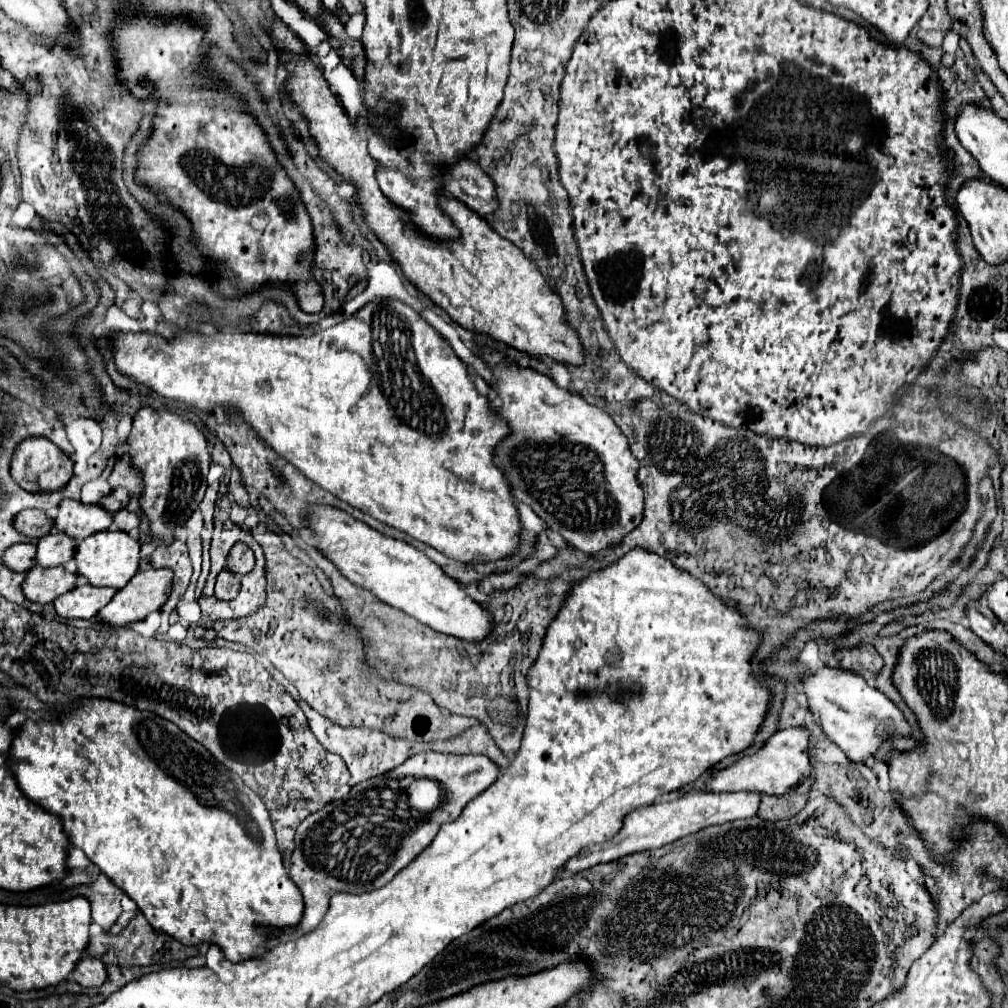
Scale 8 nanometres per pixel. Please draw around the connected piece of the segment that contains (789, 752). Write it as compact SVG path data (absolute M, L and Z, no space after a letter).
M797 727L797 729L777 731L757 753L745 755L737 763L713 773L705 783L705 791L713 791L713 793L755 791L755 793L767 793L767 795L783 795L809 777L811 767L809 767L807 749L809 749L807 729Z

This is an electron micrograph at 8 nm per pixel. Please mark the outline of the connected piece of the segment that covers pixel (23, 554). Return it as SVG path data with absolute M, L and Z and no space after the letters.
M15 543L13 547L5 549L5 555L1 559L9 569L13 569L17 573L25 573L35 565L35 545L33 543Z

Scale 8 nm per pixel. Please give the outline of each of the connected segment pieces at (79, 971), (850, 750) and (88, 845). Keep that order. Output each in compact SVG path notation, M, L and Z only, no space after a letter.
M93 957L81 959L71 975L73 975L73 981L77 981L83 987L99 987L107 977L105 965Z
M821 667L815 673L801 677L801 687L807 695L809 711L819 715L819 725L825 735L855 763L863 763L873 755L883 741L887 723L893 723L901 735L909 733L909 725L901 711L875 687L871 687L859 673L843 667Z
M93 697L89 699L89 703L85 703L85 707L73 707L65 711L61 717L57 717L55 721L41 719L39 723L35 719L25 719L25 723L17 729L11 741L7 767L17 779L21 791L31 801L41 805L45 811L55 813L61 819L63 829L67 831L69 843L73 847L83 849L89 861L93 861L121 891L125 891L137 903L139 911L145 915L149 925L153 925L153 929L173 935L177 941L185 945L217 943L225 951L225 959L237 963L239 959L261 955L259 947L267 943L267 937L265 937L265 931L261 931L259 927L291 927L291 925L297 925L297 921L301 921L303 897L283 867L281 853L275 843L275 831L271 827L265 803L249 787L247 787L247 797L245 797L245 783L241 781L241 777L229 771L225 765L221 765L201 743L197 743L187 733L183 733L175 723L155 713L141 711L125 703L117 703L113 699Z

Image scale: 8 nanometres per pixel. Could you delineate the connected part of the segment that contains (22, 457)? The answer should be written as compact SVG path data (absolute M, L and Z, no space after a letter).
M45 437L23 439L11 455L11 477L21 489L29 493L57 491L67 485L71 475L73 475L73 461L69 459L69 455L65 455L57 445L53 445Z

